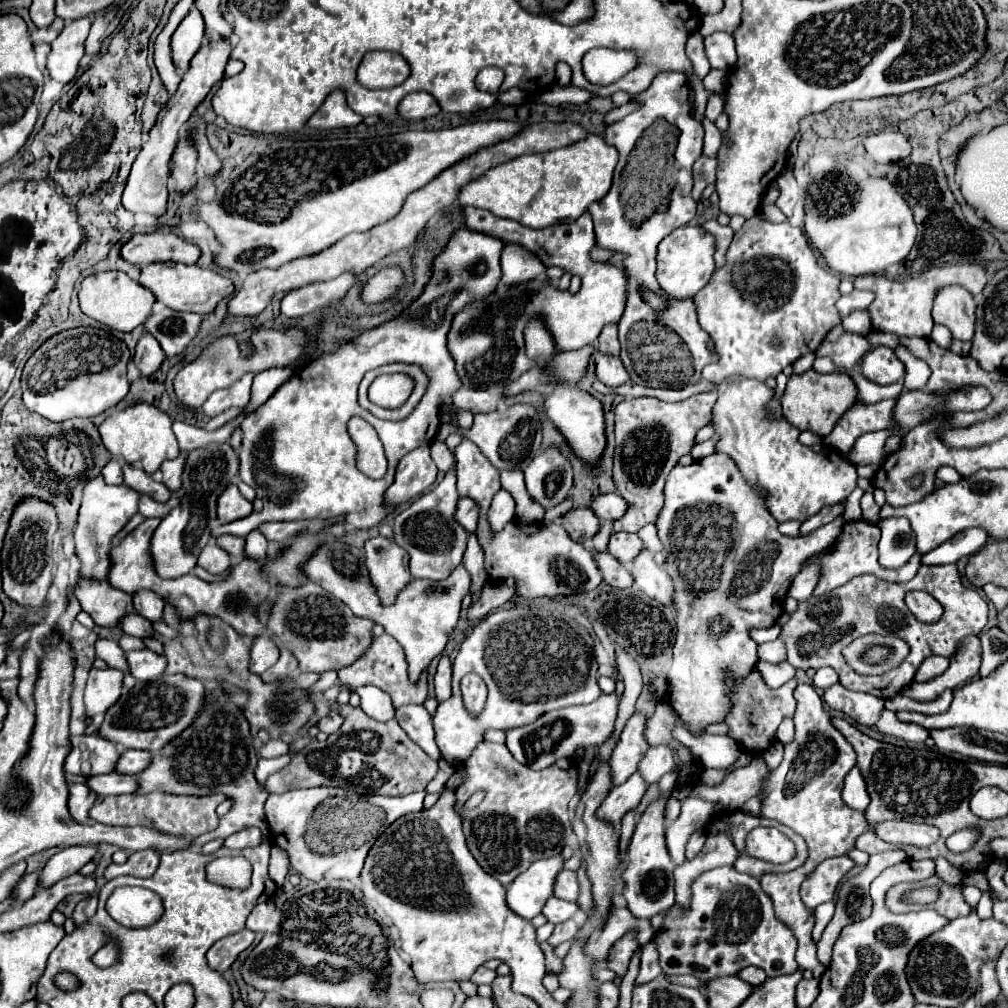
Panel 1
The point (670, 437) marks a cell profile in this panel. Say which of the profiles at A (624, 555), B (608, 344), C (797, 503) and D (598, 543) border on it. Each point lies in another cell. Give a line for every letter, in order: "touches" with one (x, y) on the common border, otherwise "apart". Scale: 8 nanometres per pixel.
A: touches (624, 531)
B: apart
C: touches (714, 406)
D: touches (612, 528)

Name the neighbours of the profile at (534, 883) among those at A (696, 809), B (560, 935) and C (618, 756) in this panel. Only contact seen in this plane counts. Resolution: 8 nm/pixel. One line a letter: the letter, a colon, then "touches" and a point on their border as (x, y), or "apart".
A: apart
B: apart
C: apart

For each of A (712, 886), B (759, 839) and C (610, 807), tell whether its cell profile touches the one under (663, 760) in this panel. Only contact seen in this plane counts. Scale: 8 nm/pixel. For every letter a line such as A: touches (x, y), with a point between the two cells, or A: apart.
A: apart
B: apart
C: touches (643, 777)

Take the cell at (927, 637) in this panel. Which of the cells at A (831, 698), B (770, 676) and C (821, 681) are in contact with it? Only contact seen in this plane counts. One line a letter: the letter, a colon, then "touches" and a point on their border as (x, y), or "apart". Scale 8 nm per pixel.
A: touches (860, 691)
B: touches (792, 664)
C: touches (832, 669)

